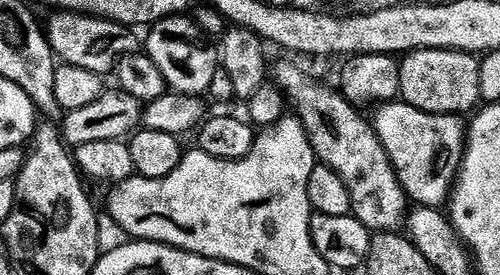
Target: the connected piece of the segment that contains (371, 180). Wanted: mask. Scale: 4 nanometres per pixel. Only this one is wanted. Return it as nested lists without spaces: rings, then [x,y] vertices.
[[[292,64],[275,65],[274,82],[285,97],[296,107],[295,113],[316,151],[319,163],[332,168],[350,190],[351,215],[372,234],[399,233],[410,215],[410,201],[405,192],[375,127],[364,121],[357,105],[350,103],[335,87],[315,84],[304,72]]]

